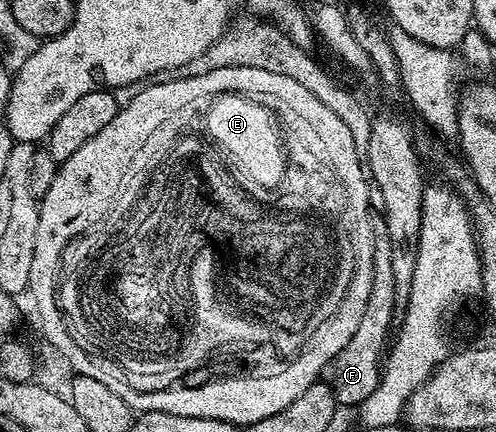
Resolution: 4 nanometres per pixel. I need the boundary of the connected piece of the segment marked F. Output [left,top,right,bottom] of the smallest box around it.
[322,213,398,408]

